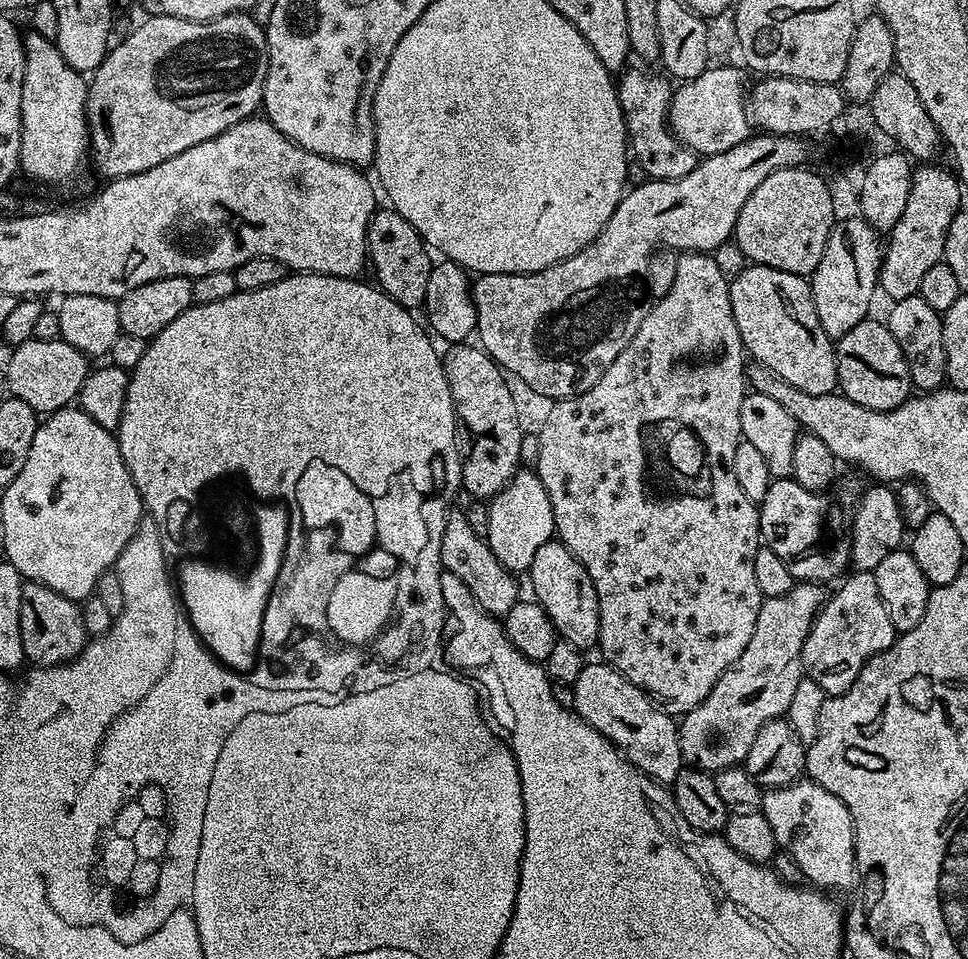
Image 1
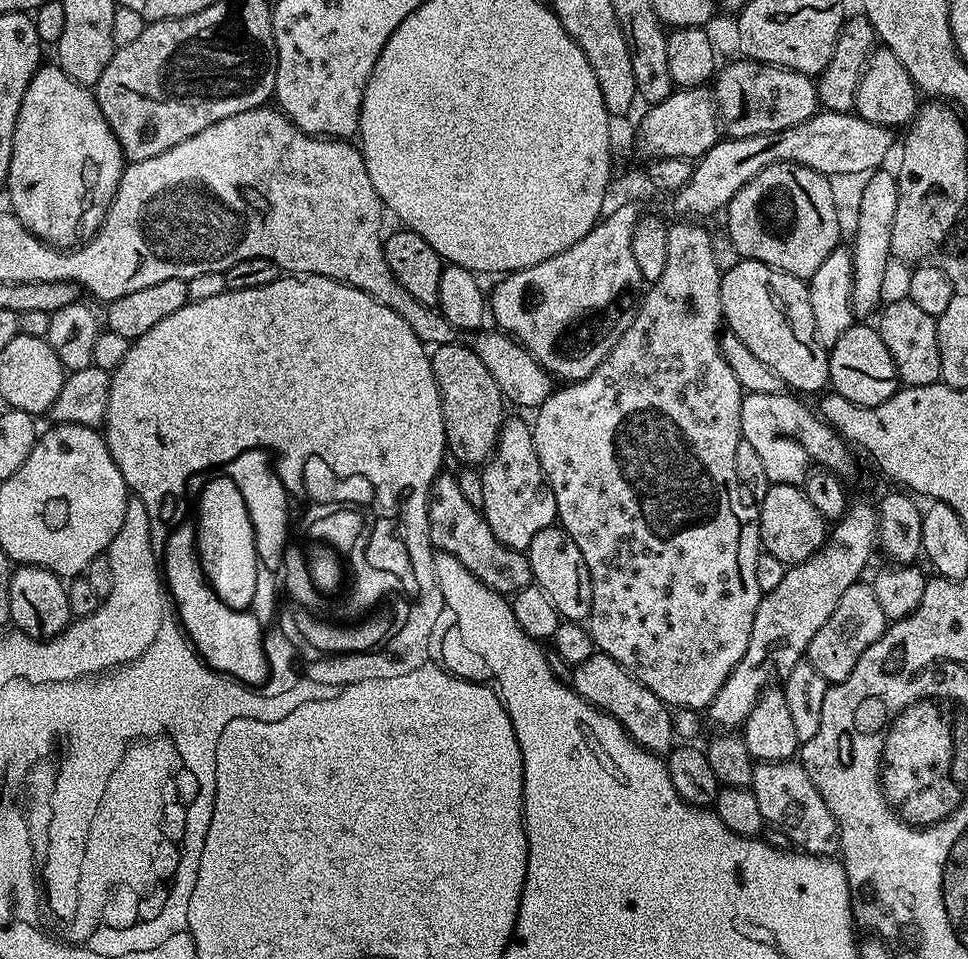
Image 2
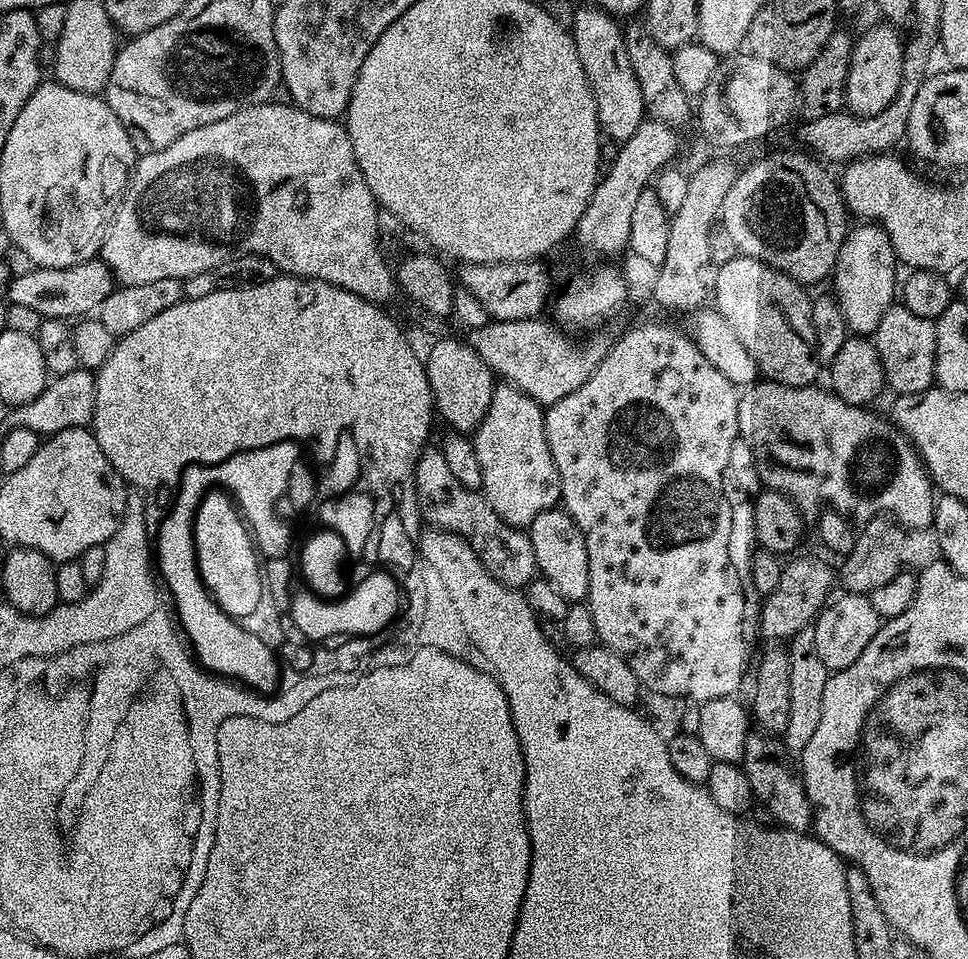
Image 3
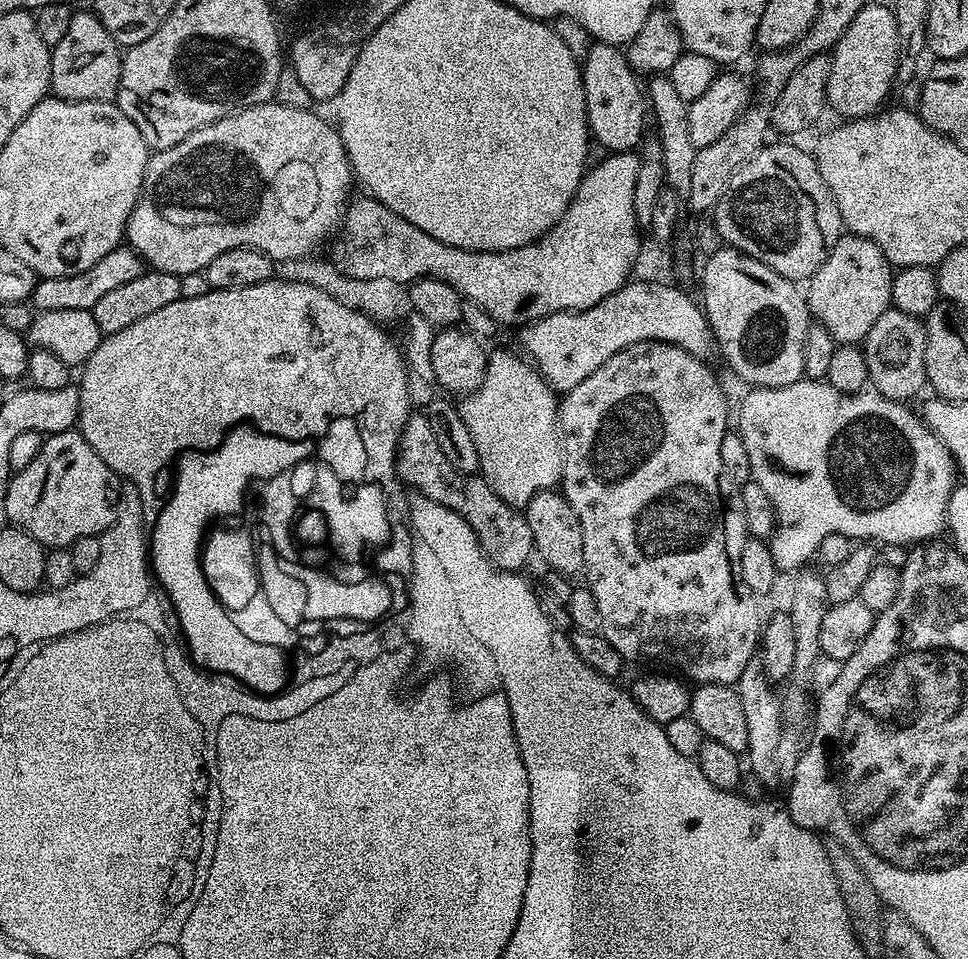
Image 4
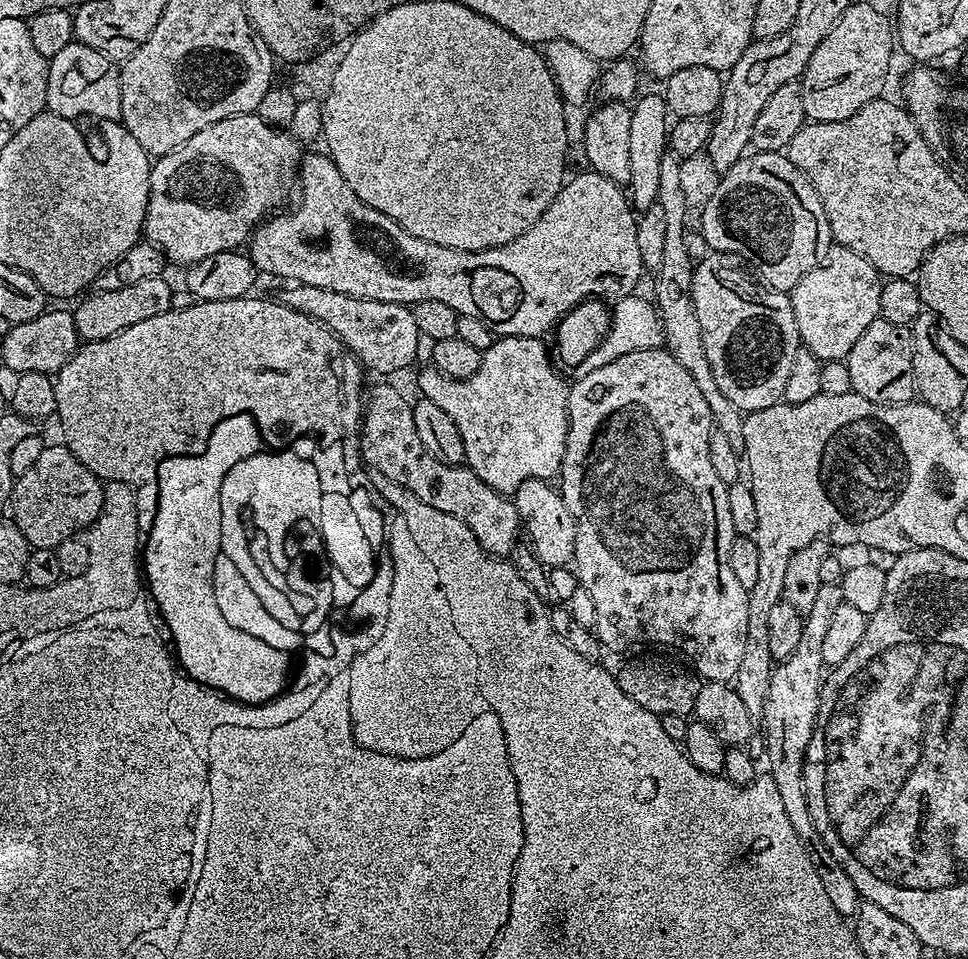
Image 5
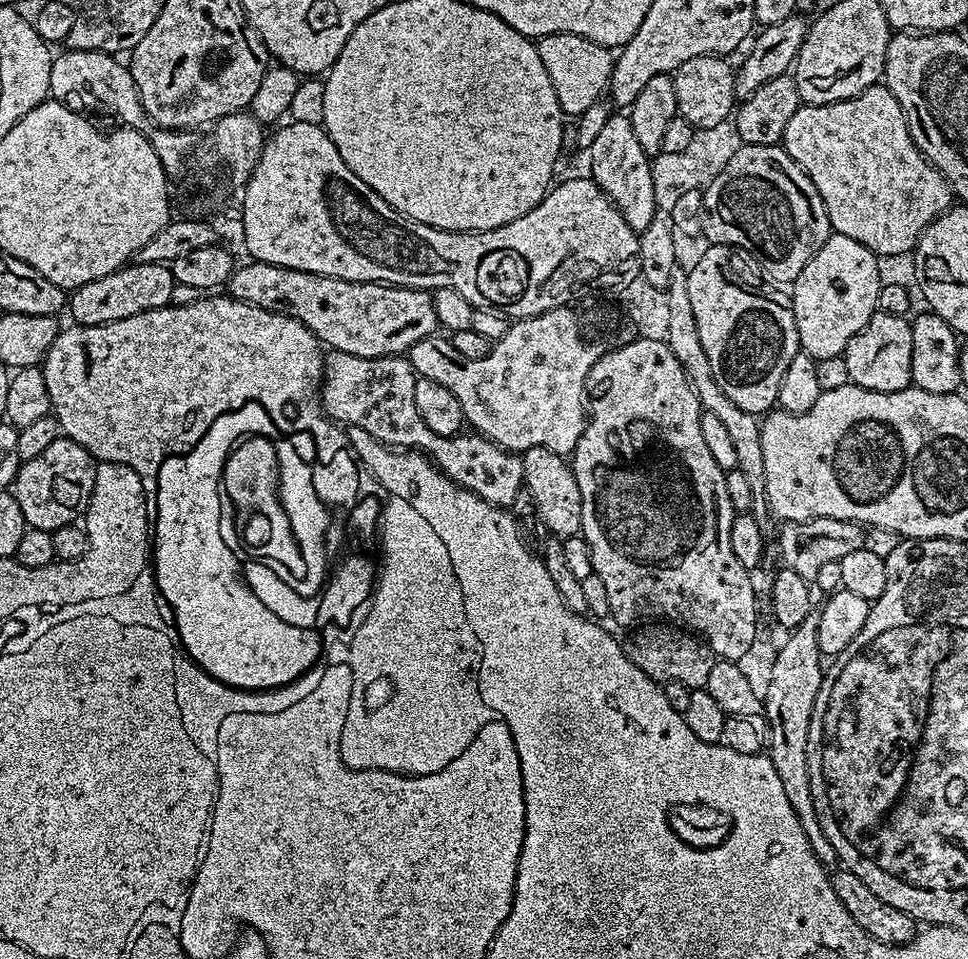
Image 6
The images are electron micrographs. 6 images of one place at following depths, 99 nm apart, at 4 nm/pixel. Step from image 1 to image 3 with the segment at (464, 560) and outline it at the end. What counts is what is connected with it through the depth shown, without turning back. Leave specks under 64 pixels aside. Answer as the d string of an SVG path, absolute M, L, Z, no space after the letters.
M433 446L428 455L420 455L416 463L416 499L420 501L420 515L425 525L441 528L441 533L461 536L472 547L484 569L498 582L517 590L529 585L538 576L534 546L527 531L512 528L484 499L479 491L462 486L446 466L439 447Z

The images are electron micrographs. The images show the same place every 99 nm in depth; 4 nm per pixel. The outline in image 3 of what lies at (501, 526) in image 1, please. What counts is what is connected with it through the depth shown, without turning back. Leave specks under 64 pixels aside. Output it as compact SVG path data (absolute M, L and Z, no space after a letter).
M497 383L492 389L486 418L471 437L482 466L482 495L498 518L512 528L527 529L546 510L557 507L560 479L544 429L545 409L513 384Z

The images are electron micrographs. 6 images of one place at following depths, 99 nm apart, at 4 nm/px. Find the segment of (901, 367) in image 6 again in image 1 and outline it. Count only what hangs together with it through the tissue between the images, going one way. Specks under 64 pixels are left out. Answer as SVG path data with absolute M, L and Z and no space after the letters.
M918 294L897 300L891 307L886 323L890 334L894 334L894 342L902 346L906 366L910 366L913 389L926 393L945 387L948 371L946 370L946 346L942 338L944 321L941 313L936 312L934 306L928 305Z

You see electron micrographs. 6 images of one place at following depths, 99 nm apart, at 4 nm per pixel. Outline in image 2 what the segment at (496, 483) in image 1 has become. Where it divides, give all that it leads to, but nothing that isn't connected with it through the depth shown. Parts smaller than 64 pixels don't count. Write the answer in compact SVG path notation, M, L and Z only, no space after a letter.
M457 342L455 344L438 344L431 349L432 369L434 378L438 382L438 390L442 398L442 410L444 411L444 425L446 434L450 441L450 452L461 460L464 466L480 466L496 451L496 440L500 437L500 428L506 419L506 401L504 395L498 390L498 382L486 370L482 358L472 352L467 343Z

